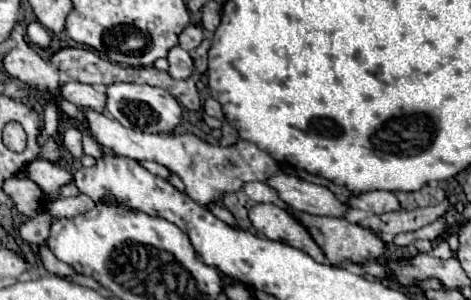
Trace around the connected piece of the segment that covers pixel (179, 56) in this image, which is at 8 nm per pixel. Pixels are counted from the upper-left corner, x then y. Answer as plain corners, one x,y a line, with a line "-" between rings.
174,46
168,54
168,62
170,62
170,76
172,78
180,78
180,80
186,80
192,76
194,72
194,62
192,62
192,56
182,50
180,46

